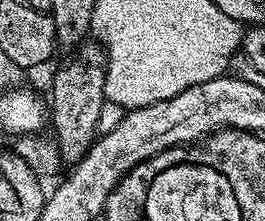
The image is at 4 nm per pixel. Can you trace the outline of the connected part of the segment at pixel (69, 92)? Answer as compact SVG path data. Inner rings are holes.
M88 40L68 58L71 59L56 72L55 79L51 82L49 124L55 128L53 142L60 159L64 163L74 164L89 152L97 137L95 129L103 118L103 106L107 102L107 52L99 42Z

